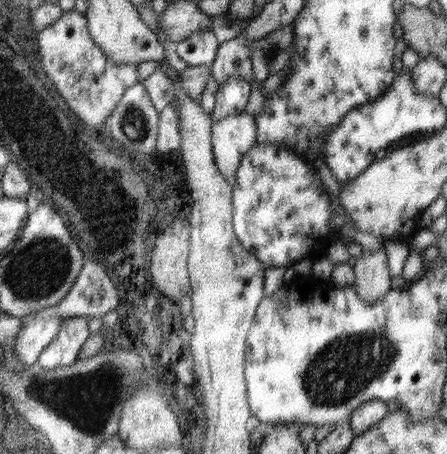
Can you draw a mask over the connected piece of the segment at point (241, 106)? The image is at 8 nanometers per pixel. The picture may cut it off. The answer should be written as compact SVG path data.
M239 76L229 77L229 80L220 85L217 106L211 114L213 120L243 113L243 110L249 106L249 98L251 98L249 80Z

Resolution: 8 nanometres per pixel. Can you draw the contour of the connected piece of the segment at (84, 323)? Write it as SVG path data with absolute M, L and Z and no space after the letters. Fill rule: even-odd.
M66 317L59 336L52 340L37 363L43 370L71 366L79 360L79 353L91 335L89 319Z

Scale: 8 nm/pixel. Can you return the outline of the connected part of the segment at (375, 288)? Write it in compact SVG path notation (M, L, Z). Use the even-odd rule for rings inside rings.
M384 242L377 251L363 252L353 270L354 284L357 286L356 294L360 295L363 301L375 304L393 288L389 255L387 255Z

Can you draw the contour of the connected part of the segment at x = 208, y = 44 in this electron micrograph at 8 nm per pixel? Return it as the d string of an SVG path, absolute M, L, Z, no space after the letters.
M212 29L197 31L173 46L177 55L191 66L211 66L218 56L221 43Z

